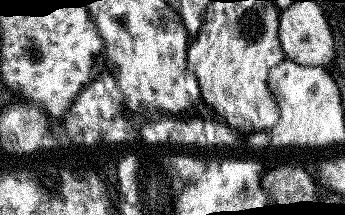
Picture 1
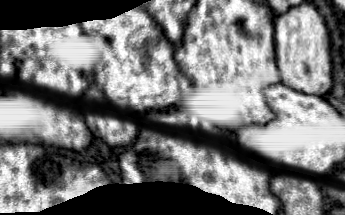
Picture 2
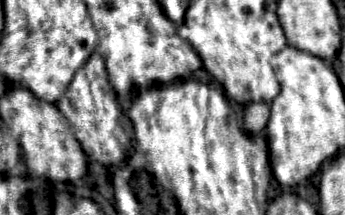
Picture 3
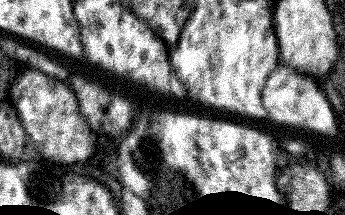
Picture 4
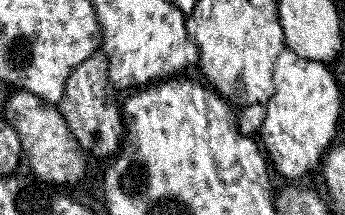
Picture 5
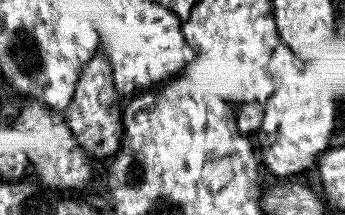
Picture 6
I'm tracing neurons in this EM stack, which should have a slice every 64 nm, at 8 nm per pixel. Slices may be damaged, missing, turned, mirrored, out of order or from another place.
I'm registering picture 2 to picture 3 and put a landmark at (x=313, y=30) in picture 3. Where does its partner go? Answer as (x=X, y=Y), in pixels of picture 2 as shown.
(x=304, y=71)

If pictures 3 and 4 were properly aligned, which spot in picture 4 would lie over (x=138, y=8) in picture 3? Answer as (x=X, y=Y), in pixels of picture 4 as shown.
(x=131, y=31)

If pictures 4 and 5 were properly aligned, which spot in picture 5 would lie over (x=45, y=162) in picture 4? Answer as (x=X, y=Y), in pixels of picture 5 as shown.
(x=36, y=177)

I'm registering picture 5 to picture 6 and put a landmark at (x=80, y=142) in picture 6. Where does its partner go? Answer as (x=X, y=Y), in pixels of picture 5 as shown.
(x=77, y=134)

